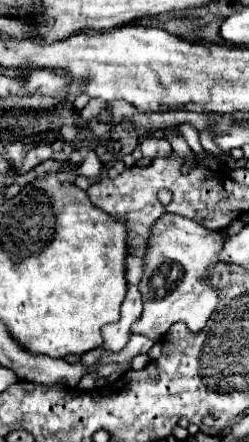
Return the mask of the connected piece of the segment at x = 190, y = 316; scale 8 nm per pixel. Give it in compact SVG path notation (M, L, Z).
M173 213L159 217L151 229L151 241L147 241L143 277L139 283L143 315L131 325L131 335L159 339L177 321L185 321L193 333L199 333L215 311L219 299L217 291L201 281L201 275L207 273L207 267L217 265L221 247L223 237L219 231L205 229L195 221Z

